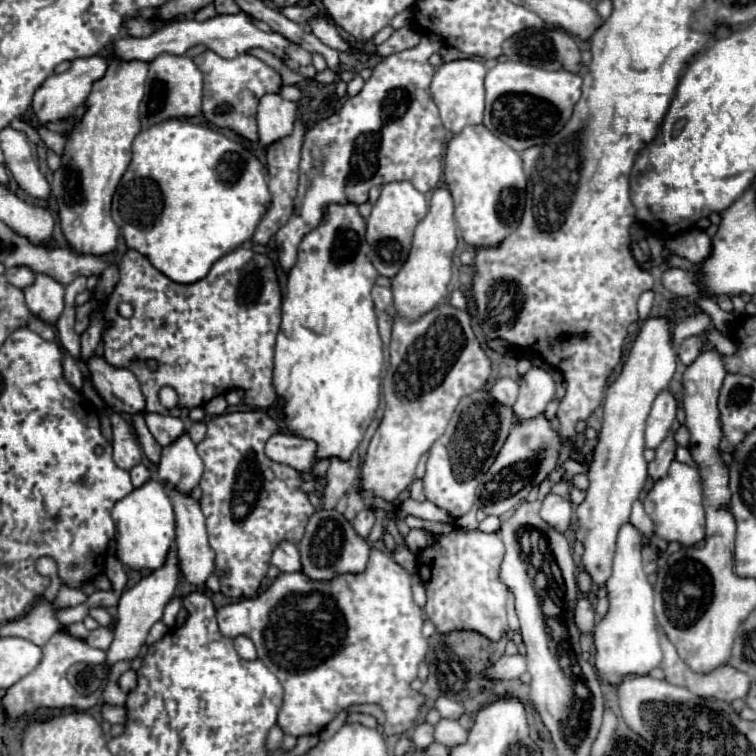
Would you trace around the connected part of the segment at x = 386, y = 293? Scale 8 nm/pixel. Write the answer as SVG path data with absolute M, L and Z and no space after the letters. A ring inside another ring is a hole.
M374 286L372 288L372 300L374 300L376 310L384 312L384 310L388 310L392 306L392 290L382 288L382 286Z

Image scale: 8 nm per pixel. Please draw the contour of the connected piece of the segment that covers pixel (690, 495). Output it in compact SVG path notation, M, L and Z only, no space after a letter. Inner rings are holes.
M672 462L668 474L652 486L652 490L644 500L646 514L652 518L656 526L654 534L668 542L676 540L684 546L690 546L702 540L706 532L706 510L704 510L702 490L704 490L702 476L696 468L690 468L688 464L682 464L682 462Z

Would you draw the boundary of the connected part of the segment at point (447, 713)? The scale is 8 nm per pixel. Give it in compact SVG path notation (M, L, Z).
M438 698L436 700L436 710L442 714L442 718L450 718L450 720L458 720L464 714L462 704L450 700L450 698Z

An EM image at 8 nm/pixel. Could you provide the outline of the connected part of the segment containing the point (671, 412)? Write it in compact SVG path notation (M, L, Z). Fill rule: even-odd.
M664 390L654 400L646 422L646 448L658 448L668 438L674 420L676 420L676 398L670 390Z

